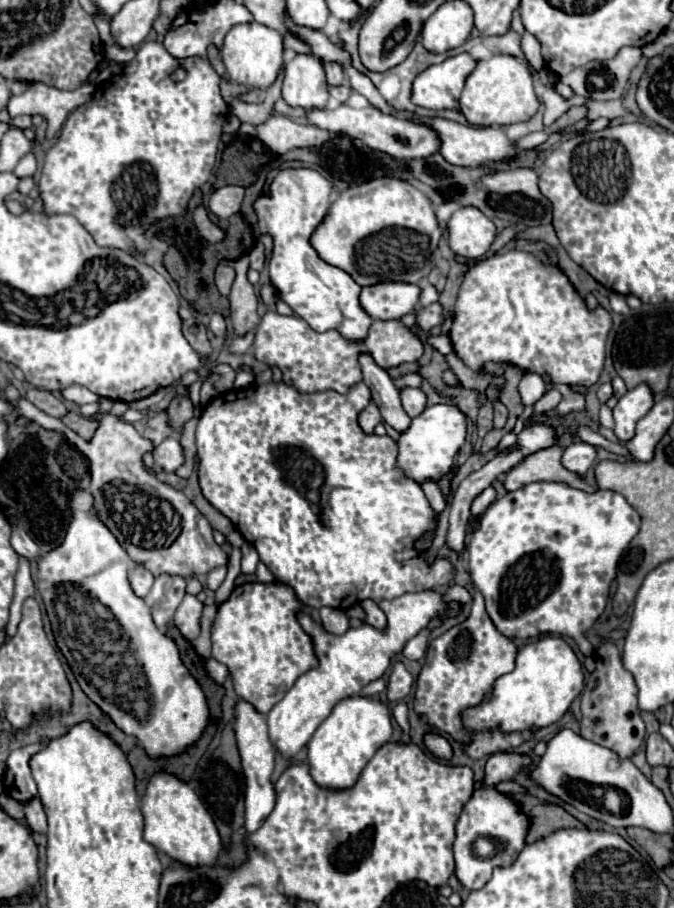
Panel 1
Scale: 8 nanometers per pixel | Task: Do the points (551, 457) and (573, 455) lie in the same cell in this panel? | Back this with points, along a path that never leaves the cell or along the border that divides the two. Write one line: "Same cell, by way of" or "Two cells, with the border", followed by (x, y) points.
Two cells, with the border (565, 449), (562, 456), (562, 464), (564, 464), (564, 466), (568, 468), (568, 470), (571, 470), (572, 472), (577, 472), (579, 475), (585, 476)

